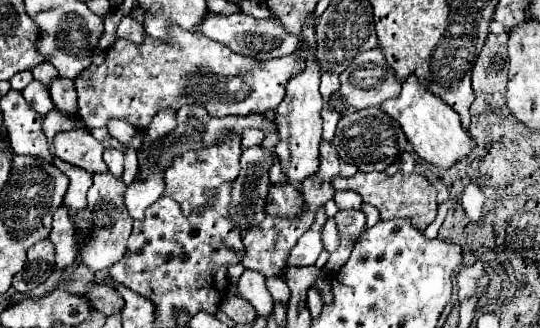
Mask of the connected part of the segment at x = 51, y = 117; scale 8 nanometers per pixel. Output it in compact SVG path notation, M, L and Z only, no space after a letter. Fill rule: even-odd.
M57 109L53 113L49 113L43 121L43 133L47 135L47 141L49 141L49 147L51 147L51 157L55 157L55 151L53 151L53 137L59 133L59 131L69 131L69 129L81 129L85 127L81 123L81 119L75 119L75 117L69 117L69 115L63 115L59 113Z

